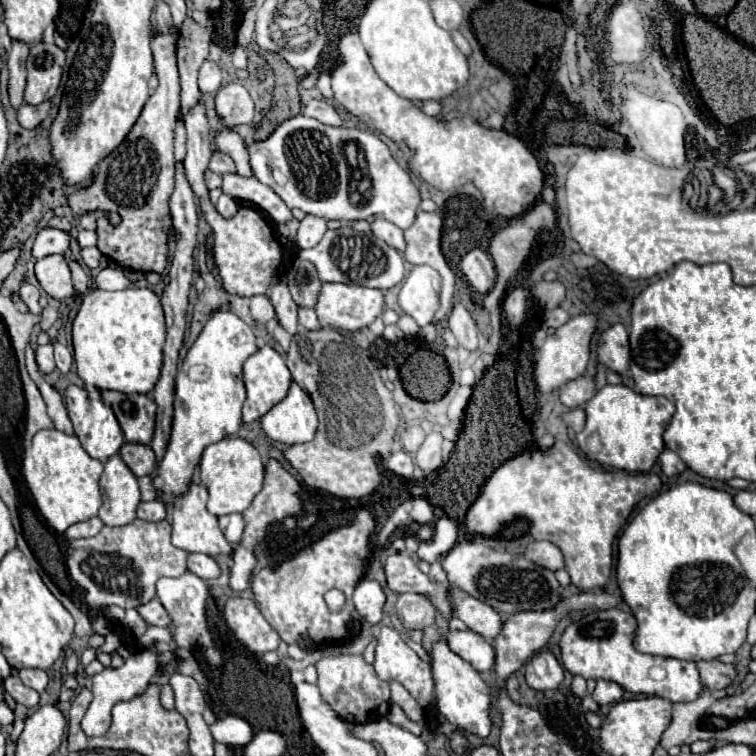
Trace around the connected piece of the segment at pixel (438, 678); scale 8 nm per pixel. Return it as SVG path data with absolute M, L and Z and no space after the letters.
M438 640L432 644L432 678L436 686L436 704L438 710L446 716L448 722L452 722L458 730L466 734L476 736L488 736L490 734L490 688L482 680L482 676L464 662L458 654L454 654L446 640Z

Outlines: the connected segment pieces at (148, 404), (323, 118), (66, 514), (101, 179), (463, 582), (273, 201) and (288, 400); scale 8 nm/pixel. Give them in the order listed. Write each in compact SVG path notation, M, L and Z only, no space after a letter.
M104 390L102 400L112 406L126 442L134 444L150 444L154 436L154 416L156 416L156 404L152 398L144 394L122 394Z
M312 100L310 104L306 104L302 108L302 114L310 116L310 118L316 118L318 122L328 124L328 126L342 126L344 124L340 114L336 112L336 108L332 104L328 104L326 100Z
M60 430L38 432L32 440L32 446L24 454L22 473L38 510L60 534L72 524L94 518L102 506L98 482L102 474L102 462L90 458L76 436L68 436Z
M154 34L152 52L160 86L148 98L126 140L106 160L102 160L102 164L98 164L98 176L92 186L70 196L70 208L76 216L84 216L94 210L118 212L122 216L122 224L116 228L110 226L106 218L98 218L98 250L128 270L162 274L168 262L168 232L172 228L168 200L174 190L174 124L180 108L176 34Z
M478 542L456 544L442 560L442 566L448 572L448 580L454 586L458 586L468 596L488 602L498 612L516 614L516 612L524 612L524 610L532 610L532 612L550 610L562 598L562 588L560 588L558 580L554 578L554 572L550 572L542 566L536 566L534 562L520 558L516 554L498 552L498 550L492 550Z
M224 174L222 178L224 178L224 182L222 182L222 192L224 194L228 194L236 200L256 204L260 210L268 212L276 222L284 224L284 222L292 220L292 212L284 204L284 200L272 188L258 182L254 176L244 178L240 174Z
M292 384L288 396L262 416L260 426L270 440L292 446L314 438L318 416L310 396L298 384Z

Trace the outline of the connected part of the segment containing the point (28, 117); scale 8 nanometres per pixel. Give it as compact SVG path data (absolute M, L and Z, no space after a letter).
M42 102L38 106L30 106L30 104L22 104L18 110L18 122L22 128L36 128L50 110L50 102Z

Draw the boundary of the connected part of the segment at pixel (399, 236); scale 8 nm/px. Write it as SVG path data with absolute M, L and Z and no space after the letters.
M376 220L376 222L372 222L372 232L374 232L374 236L378 236L380 240L384 240L392 248L396 248L398 252L404 252L406 250L404 232L396 224L392 224L388 220Z

